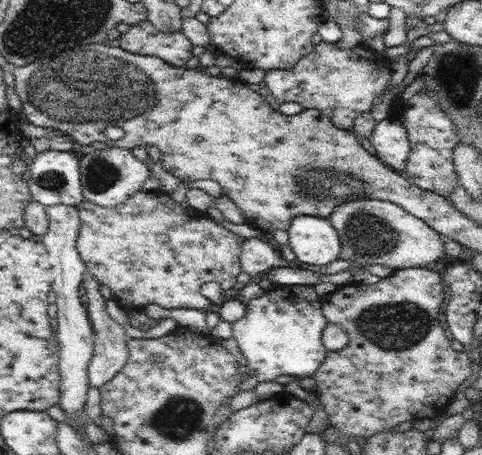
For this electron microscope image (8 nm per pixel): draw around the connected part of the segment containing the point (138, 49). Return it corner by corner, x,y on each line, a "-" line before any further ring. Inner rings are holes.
146,20
121,34
120,47
132,53
155,55
176,67
185,67
193,56
191,42
182,31
163,33

